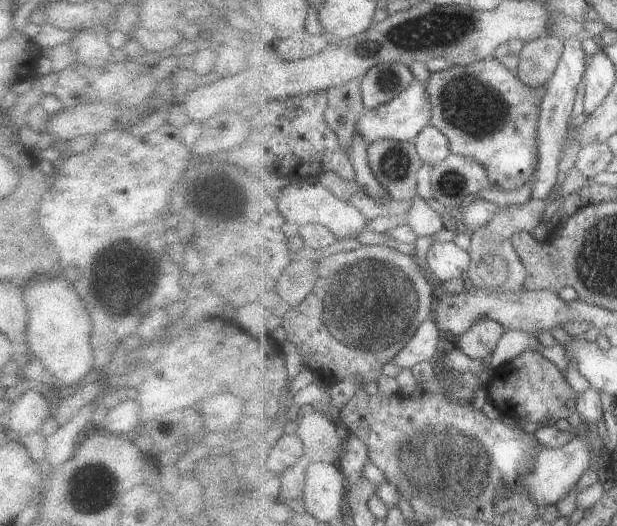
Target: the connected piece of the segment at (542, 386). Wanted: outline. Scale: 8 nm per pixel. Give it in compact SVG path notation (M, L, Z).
M532 350L523 351L502 367L495 368L491 381L486 385L488 399L500 410L502 416L513 418L527 418L528 422L536 423L538 427L556 426L560 419L568 419L575 411L579 411L579 393L566 380L561 366L556 365L543 353Z

